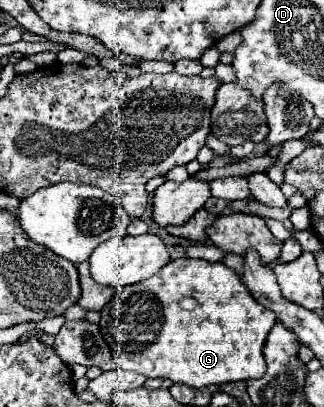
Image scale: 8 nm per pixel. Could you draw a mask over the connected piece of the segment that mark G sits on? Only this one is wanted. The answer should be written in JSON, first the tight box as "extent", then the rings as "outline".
{"extent":[99,257,275,389],"outline":[[[187,257],[169,261],[151,279],[127,285],[121,293],[115,293],[101,309],[99,321],[101,333],[121,369],[129,369],[145,377],[167,377],[173,383],[185,383],[195,389],[263,377],[263,347],[273,325],[275,313],[253,299],[233,269],[223,263]]]}

